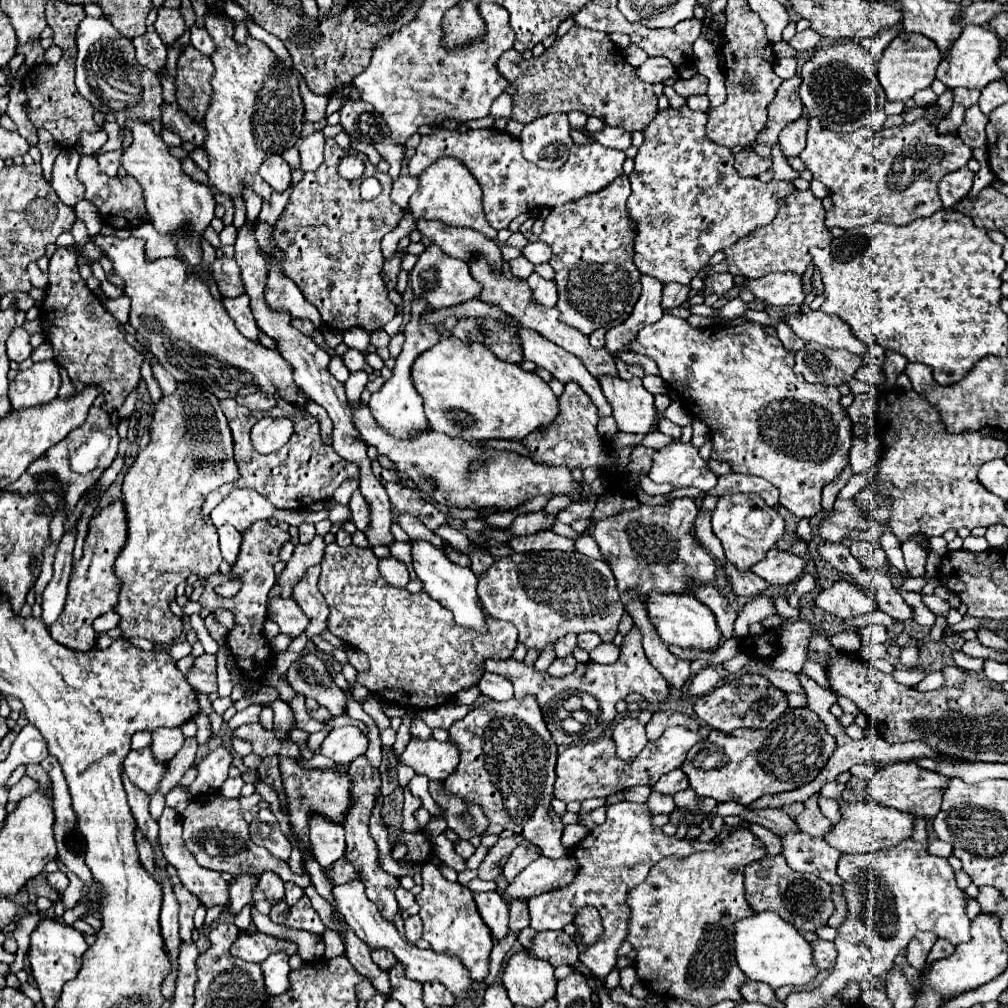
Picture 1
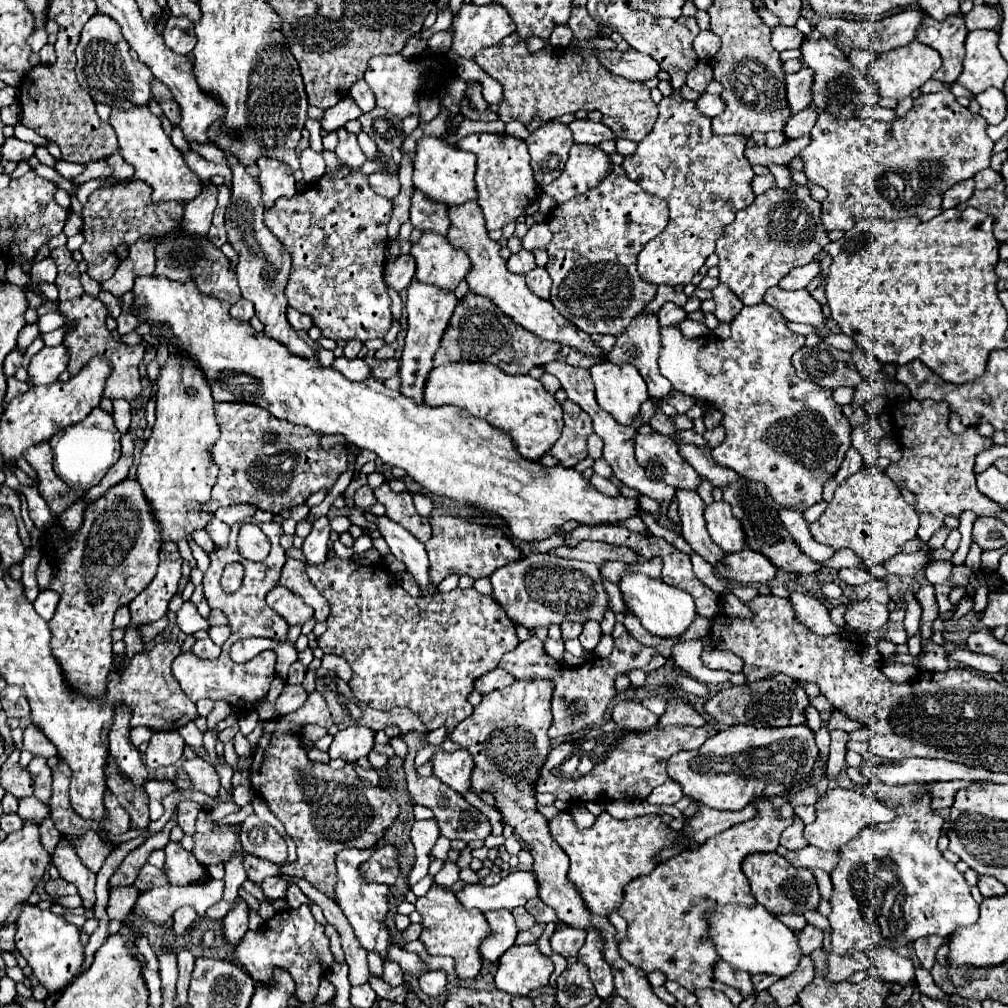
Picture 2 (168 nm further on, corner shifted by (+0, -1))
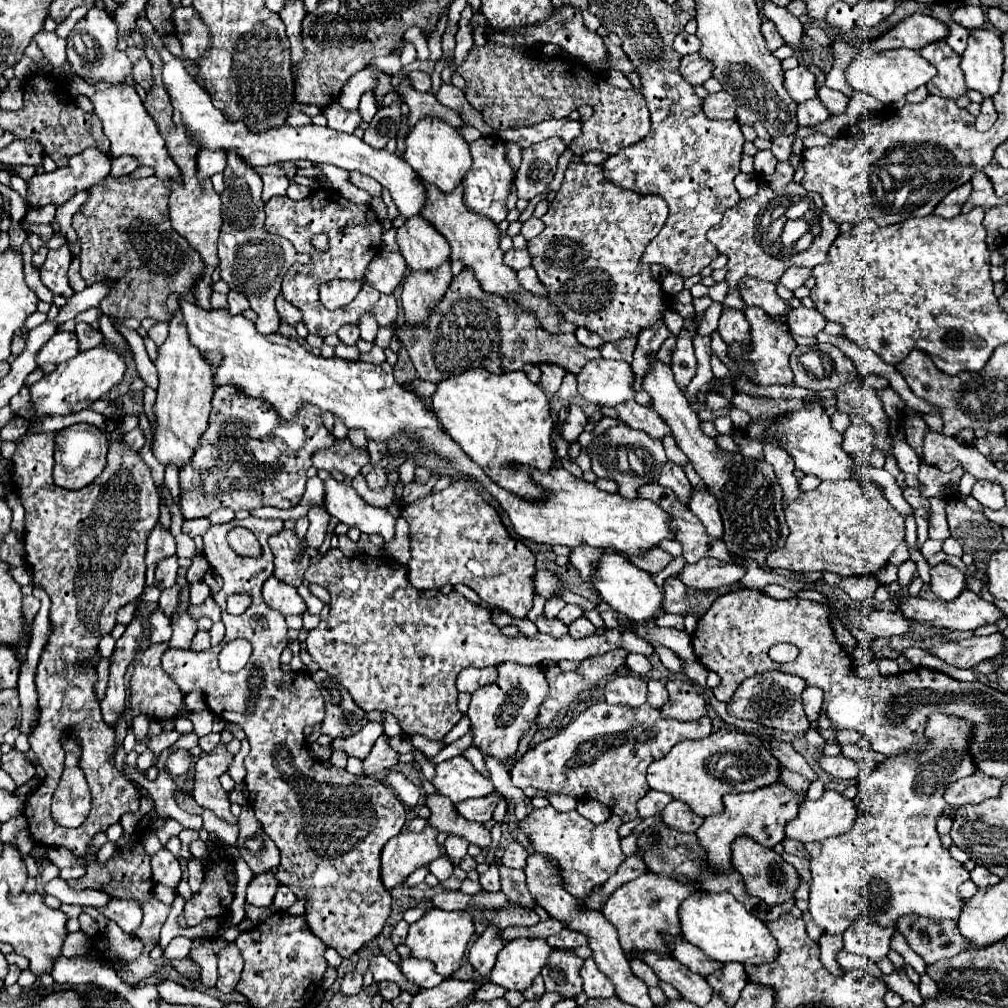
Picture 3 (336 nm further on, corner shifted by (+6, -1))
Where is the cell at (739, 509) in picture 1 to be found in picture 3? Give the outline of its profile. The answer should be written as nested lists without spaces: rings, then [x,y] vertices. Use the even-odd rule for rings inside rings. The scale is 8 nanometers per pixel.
[[[694,490],[694,496],[692,496],[688,506],[694,512],[694,516],[704,524],[708,536],[712,536],[716,540],[722,540],[724,526],[722,526],[722,518],[720,518],[720,512],[718,512],[718,502],[714,500],[714,496],[708,490],[704,490],[704,492]]]

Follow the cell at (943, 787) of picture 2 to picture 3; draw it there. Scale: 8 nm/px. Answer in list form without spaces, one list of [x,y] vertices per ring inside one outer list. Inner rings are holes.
[[[974,772],[958,782],[952,782],[944,792],[944,800],[952,808],[958,808],[958,806],[970,804],[970,802],[978,804],[986,798],[998,796],[1000,786],[1002,786],[1000,780],[994,780],[990,776],[982,776],[980,772]]]

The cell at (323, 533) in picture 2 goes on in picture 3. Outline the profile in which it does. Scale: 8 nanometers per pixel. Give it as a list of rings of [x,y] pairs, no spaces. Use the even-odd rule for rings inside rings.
[[[310,508],[308,520],[310,520],[310,526],[308,526],[308,532],[306,532],[306,542],[308,542],[308,546],[318,550],[324,542],[330,516],[326,514],[324,508]]]

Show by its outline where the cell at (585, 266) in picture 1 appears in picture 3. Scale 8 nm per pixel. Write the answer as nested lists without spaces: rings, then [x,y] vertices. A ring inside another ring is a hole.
[[[570,162],[566,178],[556,198],[550,202],[548,212],[542,216],[544,232],[528,242],[532,266],[546,288],[546,298],[558,308],[566,322],[584,326],[596,332],[604,342],[614,342],[624,336],[638,334],[642,328],[656,324],[666,310],[662,300],[660,282],[652,278],[650,268],[640,262],[648,242],[658,236],[668,218],[668,206],[658,194],[638,194],[624,190],[604,176],[604,166]]]

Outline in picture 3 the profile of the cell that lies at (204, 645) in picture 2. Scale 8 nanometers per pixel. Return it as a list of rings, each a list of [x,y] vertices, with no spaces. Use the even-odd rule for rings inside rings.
[[[198,630],[196,636],[194,636],[194,640],[192,640],[192,646],[190,648],[192,650],[208,650],[210,648],[210,636],[208,636],[208,632]]]

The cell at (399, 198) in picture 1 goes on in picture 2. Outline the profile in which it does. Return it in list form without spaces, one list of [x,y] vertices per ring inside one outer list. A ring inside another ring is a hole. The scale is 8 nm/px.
[[[374,172],[374,174],[368,176],[368,184],[370,184],[370,188],[378,196],[384,196],[388,200],[392,200],[394,196],[398,196],[398,192],[400,192],[400,182],[398,182],[396,176],[388,176],[388,174]]]

